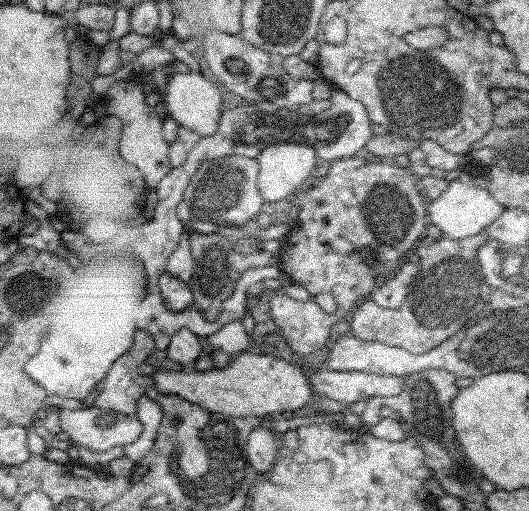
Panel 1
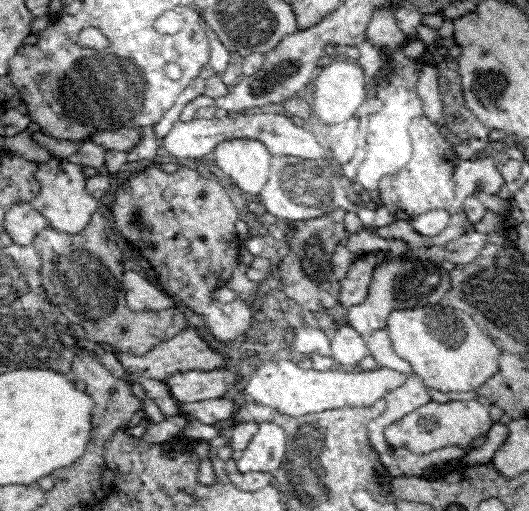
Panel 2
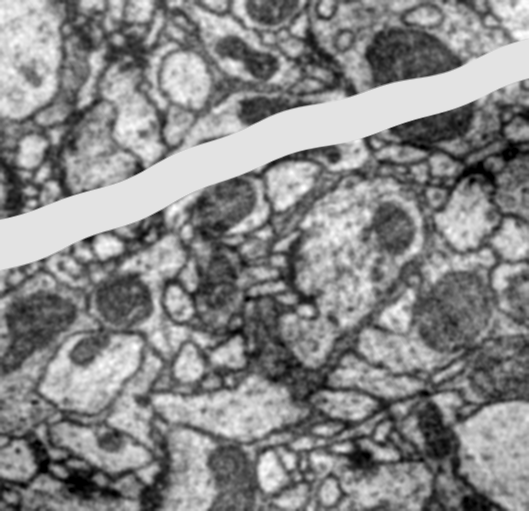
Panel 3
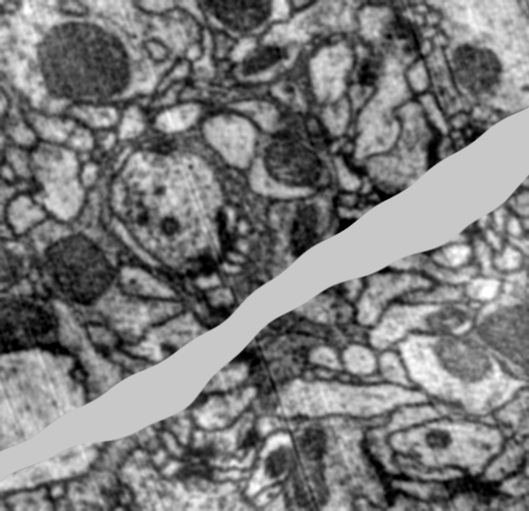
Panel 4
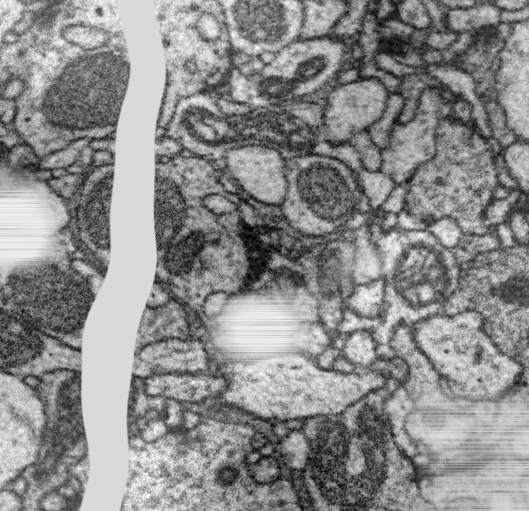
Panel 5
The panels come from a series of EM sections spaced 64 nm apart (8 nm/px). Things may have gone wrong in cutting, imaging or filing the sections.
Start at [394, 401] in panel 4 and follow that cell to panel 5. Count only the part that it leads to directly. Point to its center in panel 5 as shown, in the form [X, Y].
[290, 386]

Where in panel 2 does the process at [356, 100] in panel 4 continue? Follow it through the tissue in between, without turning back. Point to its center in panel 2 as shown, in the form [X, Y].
[373, 106]

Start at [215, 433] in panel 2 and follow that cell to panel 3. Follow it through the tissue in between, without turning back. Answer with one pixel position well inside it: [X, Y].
[346, 448]

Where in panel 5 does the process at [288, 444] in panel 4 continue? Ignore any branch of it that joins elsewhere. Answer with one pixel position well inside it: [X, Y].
[295, 448]

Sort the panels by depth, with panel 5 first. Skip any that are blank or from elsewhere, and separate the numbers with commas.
5, 1, 3, 2, 4

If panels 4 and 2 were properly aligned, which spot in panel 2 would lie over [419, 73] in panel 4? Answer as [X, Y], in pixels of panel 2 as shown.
[430, 91]

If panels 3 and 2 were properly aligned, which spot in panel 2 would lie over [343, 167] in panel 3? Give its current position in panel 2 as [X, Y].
[190, 154]

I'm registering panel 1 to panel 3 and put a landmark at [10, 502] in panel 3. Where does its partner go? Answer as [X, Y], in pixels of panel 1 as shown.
[5, 488]

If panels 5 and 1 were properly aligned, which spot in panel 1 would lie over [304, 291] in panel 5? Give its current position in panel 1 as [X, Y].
[237, 290]

